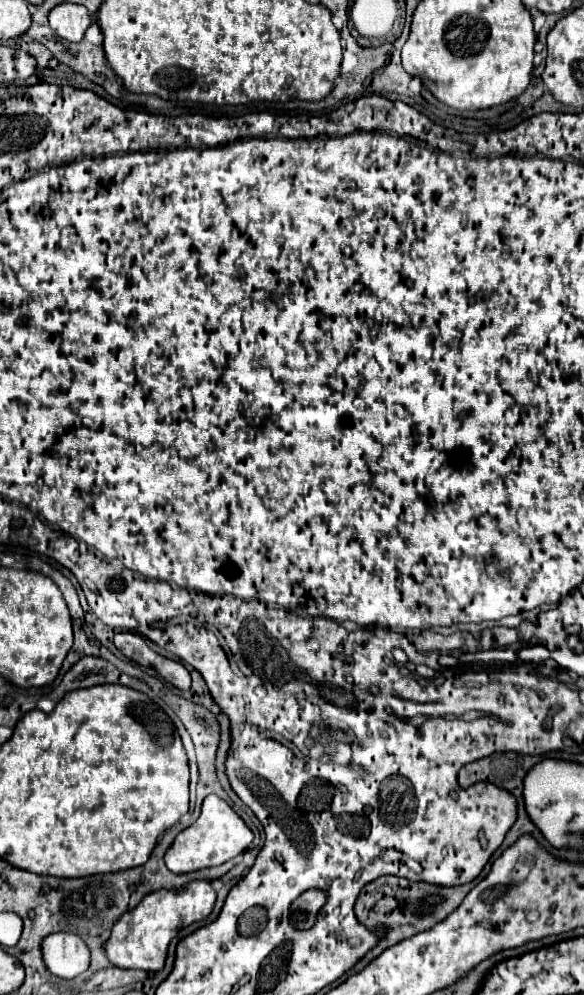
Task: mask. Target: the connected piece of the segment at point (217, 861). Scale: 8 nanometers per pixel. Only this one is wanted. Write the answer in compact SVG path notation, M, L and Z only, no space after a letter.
M208 795L202 803L200 817L188 829L176 835L174 843L164 855L164 861L172 873L190 873L204 867L216 867L244 853L252 843L252 837L252 831L224 799L220 799L218 795Z

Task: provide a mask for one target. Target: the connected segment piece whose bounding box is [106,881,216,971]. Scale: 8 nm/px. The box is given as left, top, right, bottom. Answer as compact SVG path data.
M190 881L180 889L162 889L146 895L140 905L126 911L112 927L112 935L106 943L108 959L122 969L160 971L166 961L166 949L176 933L196 921L206 919L216 901L216 891L208 881Z

